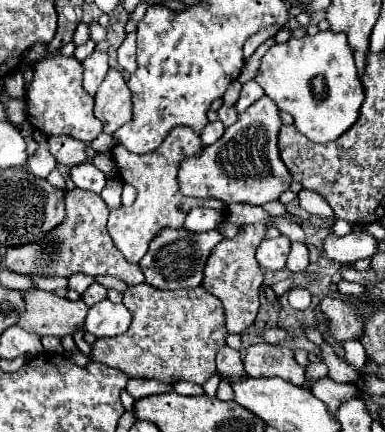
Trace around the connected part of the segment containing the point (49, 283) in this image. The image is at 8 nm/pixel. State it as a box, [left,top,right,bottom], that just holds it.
[26,274,68,290]

